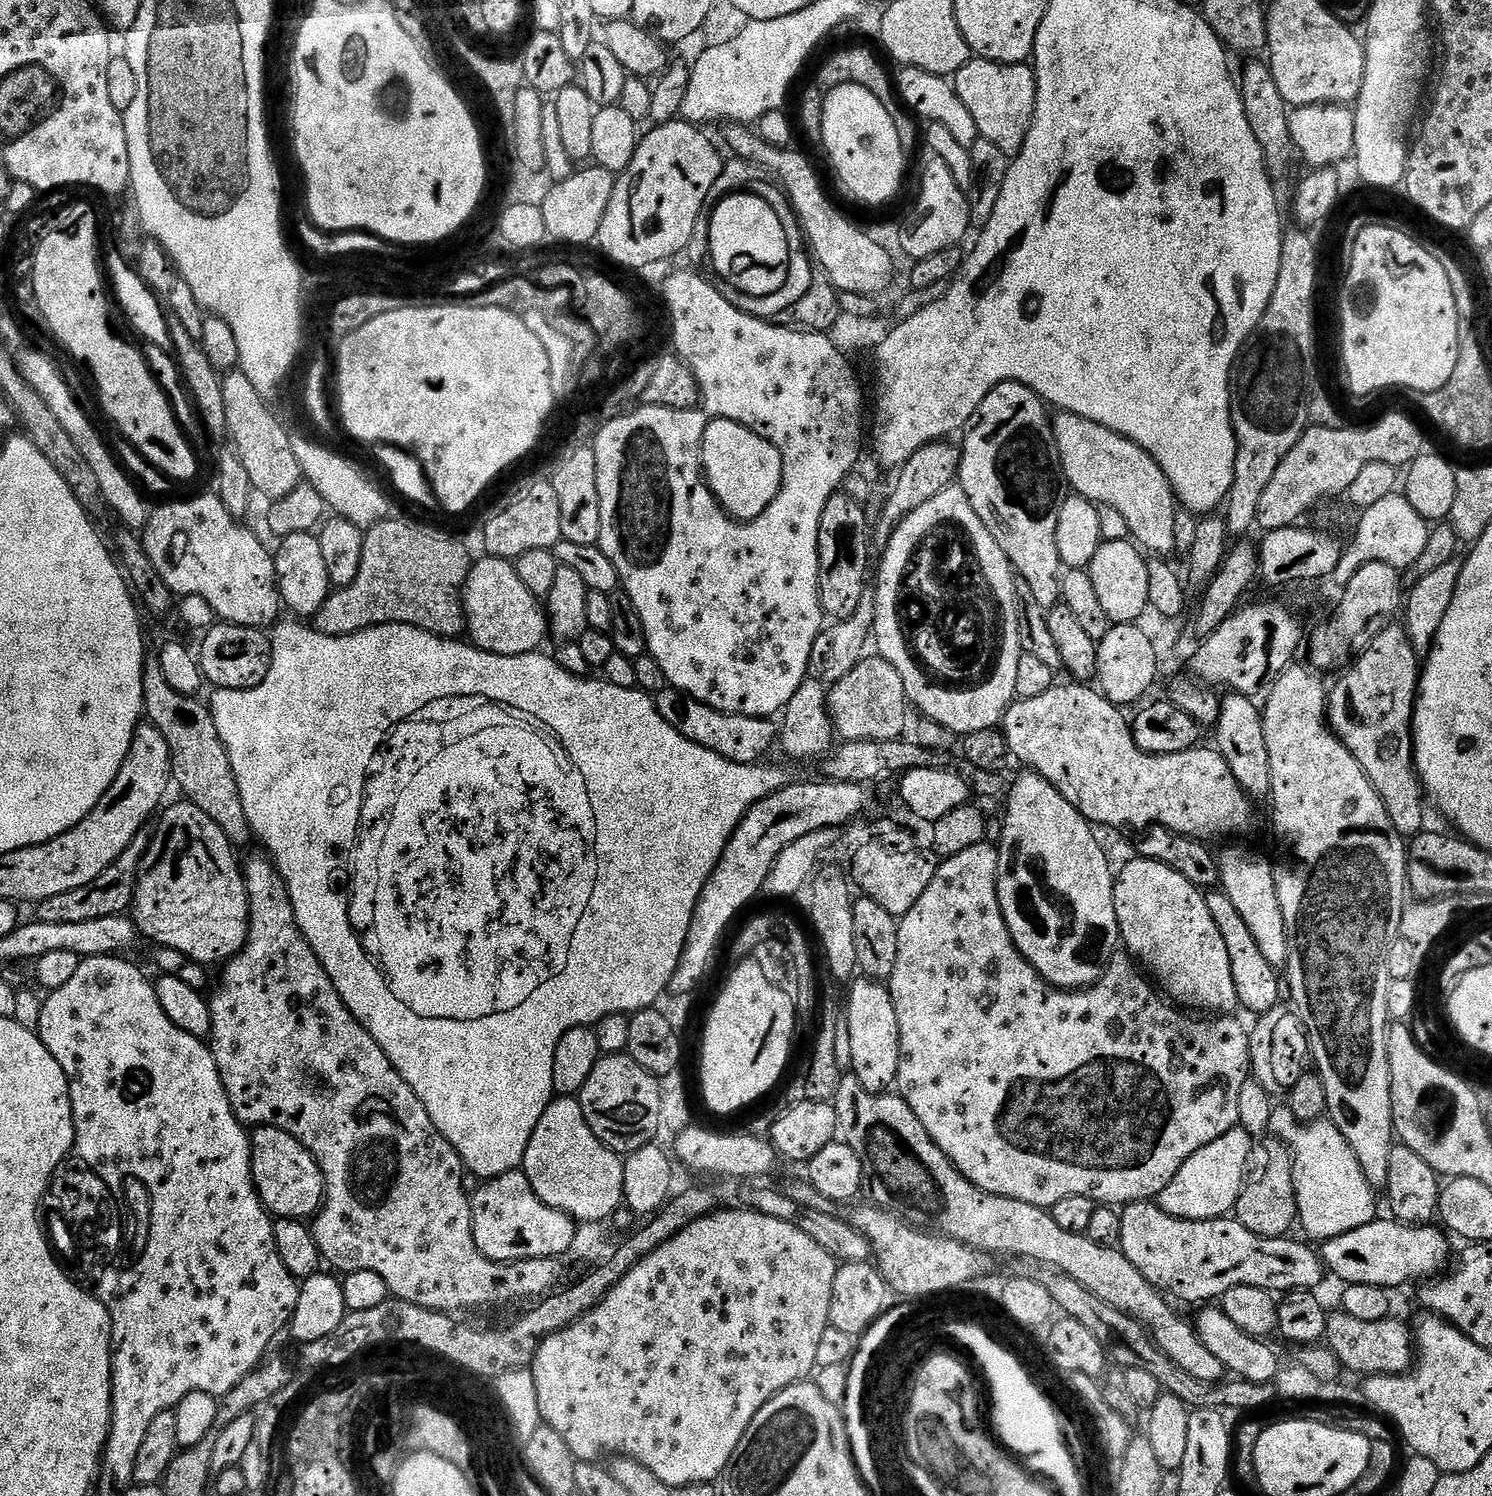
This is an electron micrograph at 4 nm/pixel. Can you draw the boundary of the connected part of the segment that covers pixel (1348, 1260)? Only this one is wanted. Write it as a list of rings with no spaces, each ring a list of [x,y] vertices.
[[[1387,1219],[1371,1220],[1366,1226],[1358,1226],[1358,1230],[1350,1230],[1346,1234],[1338,1234],[1338,1238],[1323,1241],[1318,1255],[1325,1269],[1344,1280],[1345,1285],[1365,1284],[1395,1290],[1403,1284],[1427,1282],[1449,1267],[1449,1237],[1439,1227],[1413,1226]]]

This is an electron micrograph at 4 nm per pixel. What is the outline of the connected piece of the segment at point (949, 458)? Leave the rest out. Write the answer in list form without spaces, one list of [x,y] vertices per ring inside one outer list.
[[[937,442],[922,446],[898,469],[897,476],[900,477],[897,478],[896,485],[893,486],[892,493],[884,504],[880,521],[877,524],[875,521],[874,531],[871,533],[871,543],[877,549],[883,550],[886,547],[891,535],[906,518],[906,514],[917,510],[918,506],[925,505],[940,492],[957,483],[960,475],[960,448],[948,443],[952,442]]]

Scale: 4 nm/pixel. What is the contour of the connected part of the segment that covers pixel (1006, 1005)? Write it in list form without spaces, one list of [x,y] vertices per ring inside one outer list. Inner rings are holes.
[[[987,842],[947,857],[937,867],[930,886],[926,886],[926,894],[918,898],[914,910],[899,917],[898,963],[894,965],[890,981],[900,1035],[900,1065],[895,1091],[910,1106],[910,1110],[918,1114],[918,1122],[926,1126],[926,1134],[934,1138],[938,1150],[950,1158],[952,1165],[979,1192],[1014,1198],[1045,1210],[1062,1202],[1062,1198],[1070,1198],[1070,1194],[1082,1194],[1082,1198],[1090,1198],[1100,1206],[1155,1201],[1162,1190],[1174,1182],[1174,1174],[1182,1170],[1182,1162],[1186,1162],[1190,1154],[1202,1150],[1202,1146],[1210,1146],[1214,1138],[1222,1138],[1222,1134],[1239,1125],[1238,1098],[1242,1082],[1246,1082],[1251,1073],[1249,1029],[1243,1028],[1238,1021],[1232,1020],[1236,1018],[1228,1014],[1219,1018],[1200,1018],[1204,1020],[1195,1020],[1192,1017],[1195,1015],[1185,1014],[1153,987],[1137,961],[1127,954],[1113,956],[1102,978],[1089,988],[1065,990],[1047,984],[1017,950],[1004,921],[996,893],[996,864],[999,860],[997,845]]]

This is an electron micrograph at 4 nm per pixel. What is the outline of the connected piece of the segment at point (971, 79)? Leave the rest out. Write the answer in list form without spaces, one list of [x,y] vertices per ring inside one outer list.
[[[973,58],[954,77],[956,93],[978,126],[980,139],[994,142],[1009,158],[1020,151],[1032,125],[1036,109],[1036,73],[1027,63],[995,64],[993,60]]]

